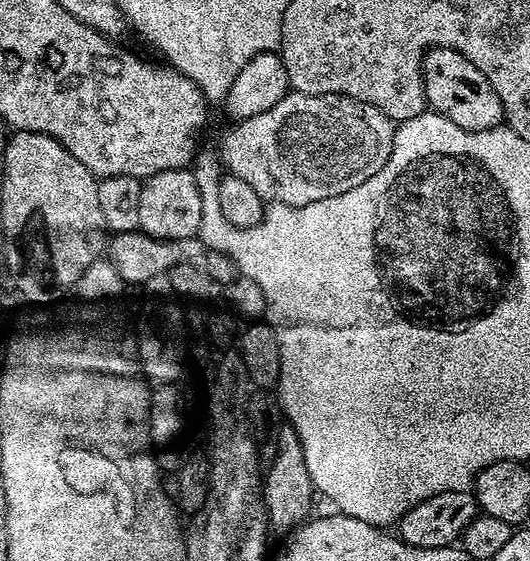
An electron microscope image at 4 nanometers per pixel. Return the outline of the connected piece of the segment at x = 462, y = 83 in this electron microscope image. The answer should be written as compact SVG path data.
M434 47L425 54L423 64L425 77L425 101L438 115L447 117L447 121L455 121L459 129L464 131L490 131L493 127L500 127L503 123L503 112L499 93L491 89L487 77L463 57L455 49Z

